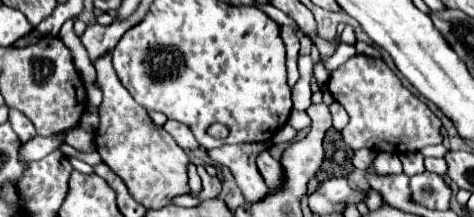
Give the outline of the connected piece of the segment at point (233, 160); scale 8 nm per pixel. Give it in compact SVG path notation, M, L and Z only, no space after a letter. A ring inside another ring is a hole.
M239 143L239 145L223 145L219 149L209 149L207 155L217 165L225 165L235 177L239 189L245 195L245 201L259 201L267 195L269 187L263 183L255 167L255 155L263 149L263 143Z

